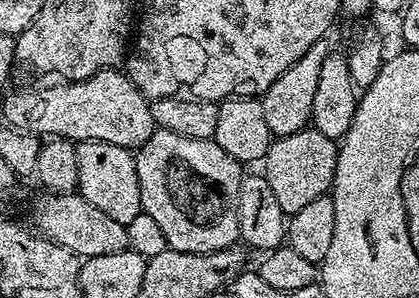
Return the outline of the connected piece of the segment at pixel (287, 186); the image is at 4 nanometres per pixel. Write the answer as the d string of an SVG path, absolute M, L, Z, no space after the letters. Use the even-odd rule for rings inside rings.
M306 127L298 133L278 137L269 146L263 162L263 176L271 183L271 192L286 215L303 211L307 203L326 196L333 188L338 142L318 129ZM265 168L265 169L264 169Z

